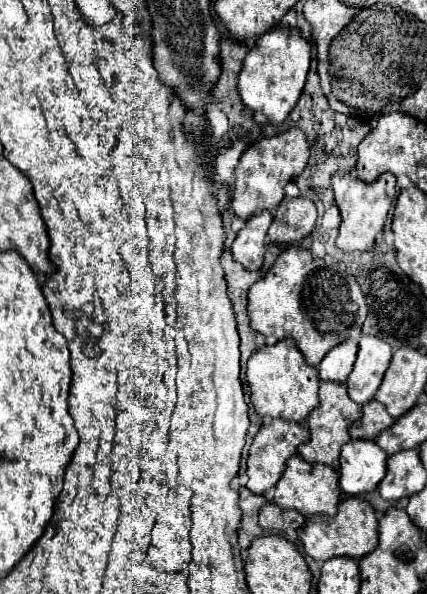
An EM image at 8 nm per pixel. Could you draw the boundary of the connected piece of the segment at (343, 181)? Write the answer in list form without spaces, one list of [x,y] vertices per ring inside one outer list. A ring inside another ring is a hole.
[[[337,171],[331,177],[331,185],[335,191],[335,203],[341,211],[341,227],[337,237],[337,247],[343,251],[369,251],[375,243],[375,235],[383,229],[383,223],[387,219],[387,213],[391,209],[391,203],[397,195],[397,181],[395,175],[383,173],[377,181],[365,183],[351,173]]]

